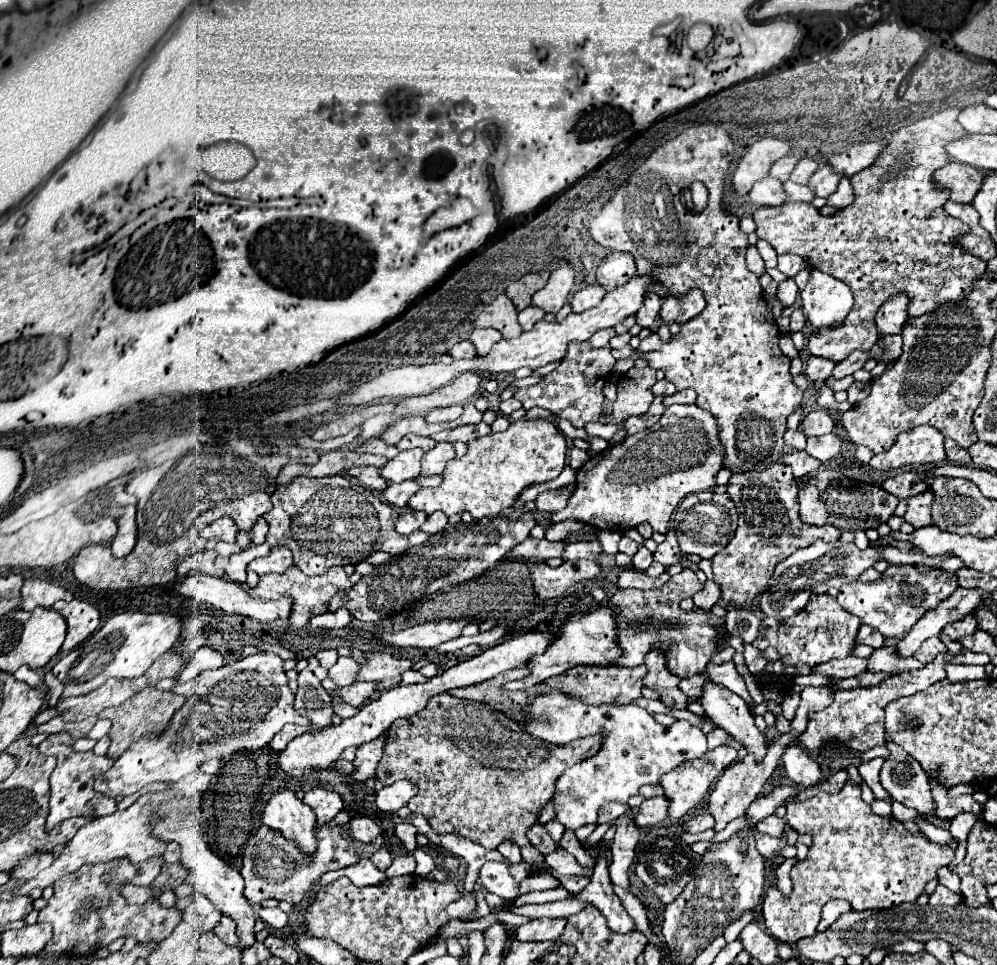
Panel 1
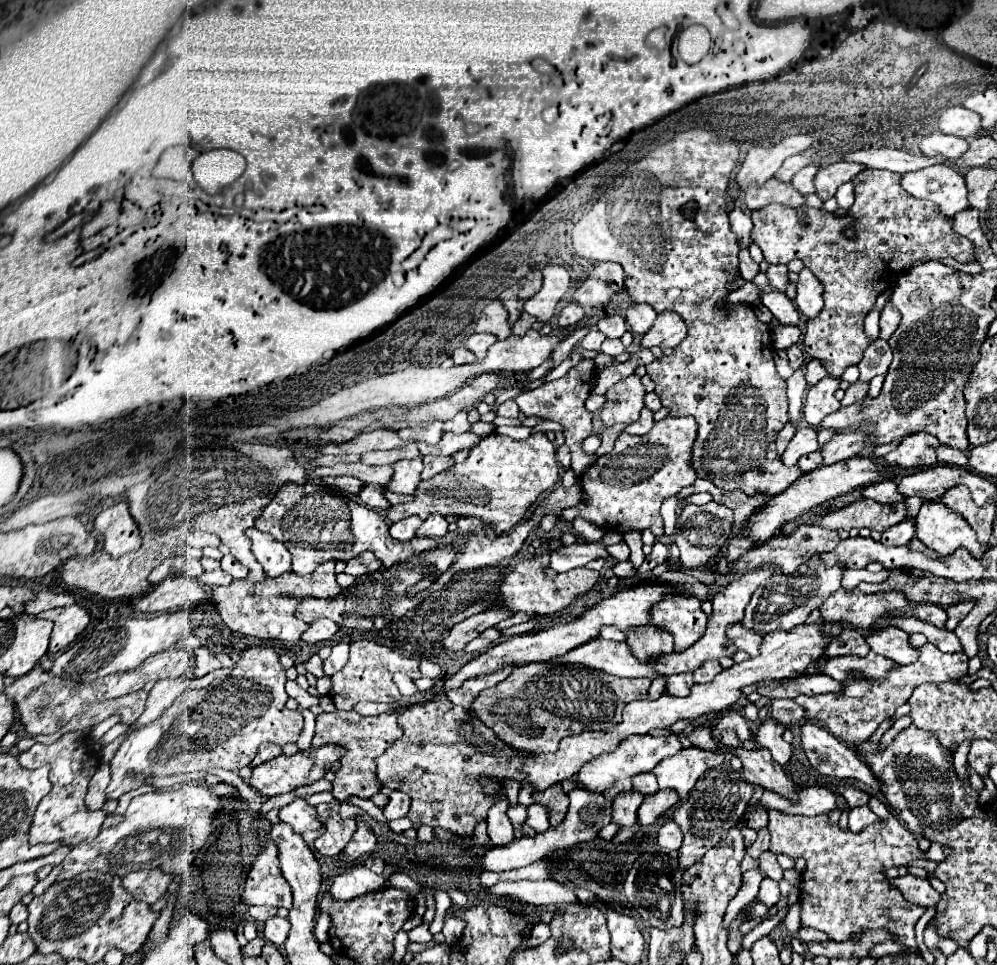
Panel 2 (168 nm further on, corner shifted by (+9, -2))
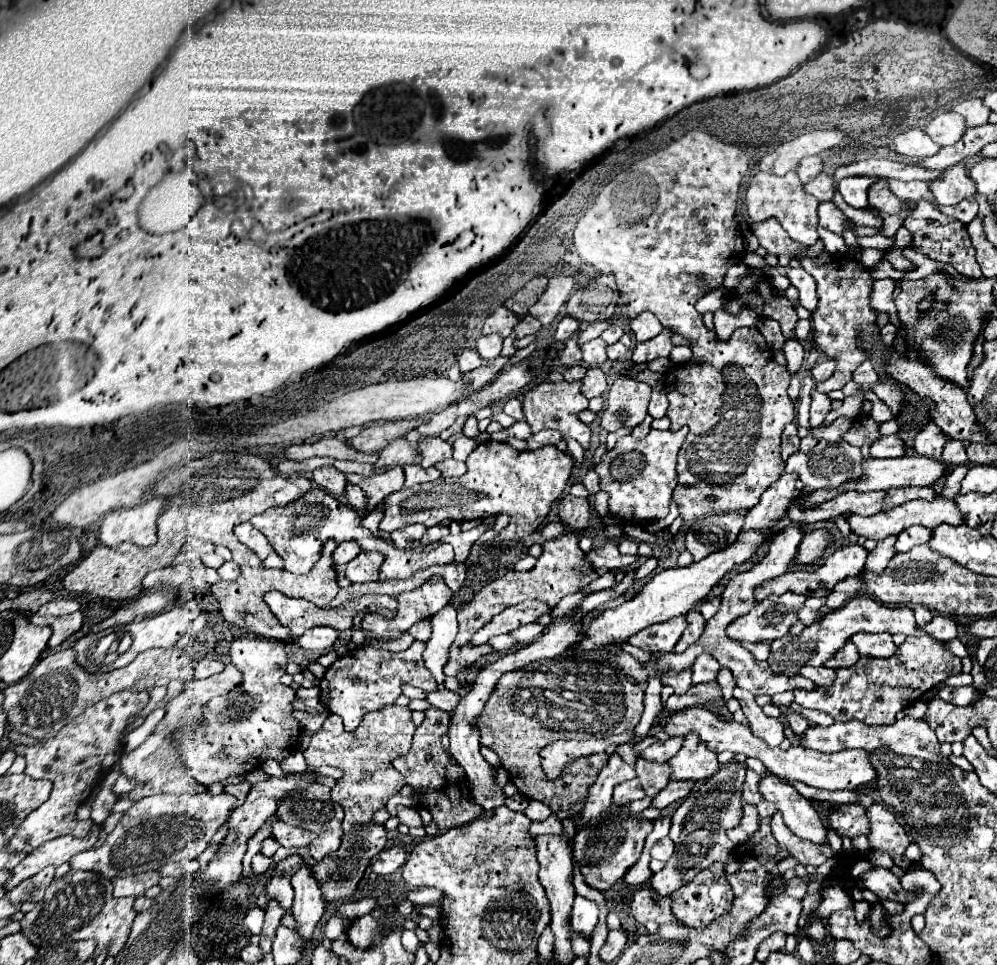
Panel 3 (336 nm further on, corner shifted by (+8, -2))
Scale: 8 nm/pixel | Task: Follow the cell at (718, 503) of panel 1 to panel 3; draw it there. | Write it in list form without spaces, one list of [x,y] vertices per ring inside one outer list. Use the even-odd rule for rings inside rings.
[[[739,511],[707,513],[685,531],[685,549],[693,555],[693,561],[699,561],[713,551],[729,547],[741,529],[743,515]]]

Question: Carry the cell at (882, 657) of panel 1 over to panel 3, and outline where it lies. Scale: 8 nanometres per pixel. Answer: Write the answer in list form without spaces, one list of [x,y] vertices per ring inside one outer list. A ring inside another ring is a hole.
[[[821,665],[821,667],[803,667],[801,671],[799,671],[799,675],[803,675],[803,677],[807,677],[807,679],[811,679],[813,683],[817,683],[817,685],[829,685],[829,683],[833,683],[833,679],[835,679],[835,669],[831,669],[831,667],[825,667],[825,665]]]

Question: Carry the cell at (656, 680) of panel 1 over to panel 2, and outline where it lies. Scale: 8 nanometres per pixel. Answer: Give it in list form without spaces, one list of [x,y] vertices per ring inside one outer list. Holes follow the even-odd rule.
[[[654,625],[628,631],[626,643],[632,647],[632,651],[638,659],[650,659],[650,657],[674,651],[673,636],[666,629],[660,629]]]

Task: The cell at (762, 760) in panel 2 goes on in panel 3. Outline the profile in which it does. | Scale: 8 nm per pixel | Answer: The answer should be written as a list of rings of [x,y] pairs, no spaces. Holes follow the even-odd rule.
[[[777,775],[761,777],[763,779],[759,781],[759,791],[761,795],[765,795],[767,801],[773,801],[777,805],[777,811],[783,815],[785,825],[801,839],[823,843],[827,829],[821,823],[821,817],[811,805],[811,801],[805,799],[791,783],[783,781]]]

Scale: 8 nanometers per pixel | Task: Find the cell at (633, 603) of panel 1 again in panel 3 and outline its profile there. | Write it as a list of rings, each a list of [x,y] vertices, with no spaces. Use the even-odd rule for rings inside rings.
[[[689,611],[687,615],[685,615],[685,619],[687,619],[687,629],[683,631],[683,635],[681,635],[681,639],[677,641],[677,653],[681,653],[681,651],[685,651],[689,645],[693,645],[699,637],[701,637],[701,633],[703,633],[703,627],[705,627],[705,619],[703,619],[703,615],[699,613],[699,611]]]

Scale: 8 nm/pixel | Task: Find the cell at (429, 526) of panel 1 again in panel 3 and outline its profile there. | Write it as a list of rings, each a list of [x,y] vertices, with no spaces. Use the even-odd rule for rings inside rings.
[[[433,525],[433,527],[429,527],[427,531],[425,531],[425,535],[421,537],[421,545],[431,545],[431,543],[437,543],[437,541],[441,541],[443,537],[447,537],[449,535],[449,527],[447,525]]]

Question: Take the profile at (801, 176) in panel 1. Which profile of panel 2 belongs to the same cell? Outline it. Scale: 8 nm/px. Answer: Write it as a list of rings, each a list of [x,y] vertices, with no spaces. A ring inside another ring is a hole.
[[[814,165],[804,167],[802,171],[798,171],[798,173],[794,175],[792,185],[794,185],[802,195],[814,193],[814,191],[816,191],[816,187],[814,187],[814,175],[816,175],[816,171],[818,171],[818,167],[814,167]]]

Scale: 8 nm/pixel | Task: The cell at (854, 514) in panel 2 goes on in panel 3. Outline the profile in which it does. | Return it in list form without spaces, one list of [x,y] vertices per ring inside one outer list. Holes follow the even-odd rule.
[[[937,497],[935,501],[921,501],[921,499],[915,499],[915,501],[909,501],[909,503],[903,503],[899,507],[893,507],[889,511],[881,511],[877,515],[871,515],[871,517],[861,517],[857,513],[849,515],[847,521],[851,523],[851,531],[857,533],[857,535],[863,535],[867,539],[873,539],[873,541],[881,541],[889,535],[899,535],[903,529],[911,527],[911,525],[923,525],[923,527],[935,527],[937,523],[951,523],[951,525],[961,525],[963,519],[961,515],[957,513],[957,507],[955,507],[955,499],[945,499],[945,497]]]

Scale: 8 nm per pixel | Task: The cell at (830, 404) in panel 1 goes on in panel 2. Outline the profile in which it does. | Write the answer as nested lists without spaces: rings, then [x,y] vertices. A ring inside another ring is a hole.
[[[828,375],[820,383],[810,387],[804,403],[804,419],[808,425],[816,427],[826,415],[842,407],[840,401],[834,397],[834,391],[838,389],[838,385],[840,385],[840,379]]]

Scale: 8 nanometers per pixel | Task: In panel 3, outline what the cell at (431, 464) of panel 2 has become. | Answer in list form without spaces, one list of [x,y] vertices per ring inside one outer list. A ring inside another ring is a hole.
[[[443,461],[441,463],[441,475],[443,477],[459,477],[465,473],[465,463],[457,463],[457,461]]]

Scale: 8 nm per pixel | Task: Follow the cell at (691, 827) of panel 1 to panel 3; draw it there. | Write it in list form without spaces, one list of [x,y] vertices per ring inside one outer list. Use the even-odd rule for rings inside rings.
[[[663,837],[657,841],[657,845],[651,849],[651,857],[659,861],[667,861],[675,851],[675,843],[669,837]]]

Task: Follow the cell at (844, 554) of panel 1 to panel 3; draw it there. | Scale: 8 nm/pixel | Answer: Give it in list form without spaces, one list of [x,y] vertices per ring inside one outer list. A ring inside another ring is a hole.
[[[779,595],[779,597],[765,597],[765,601],[757,603],[751,613],[735,619],[727,627],[727,635],[735,641],[765,641],[771,643],[789,633],[791,625],[797,623],[797,611],[803,607],[803,595]]]

